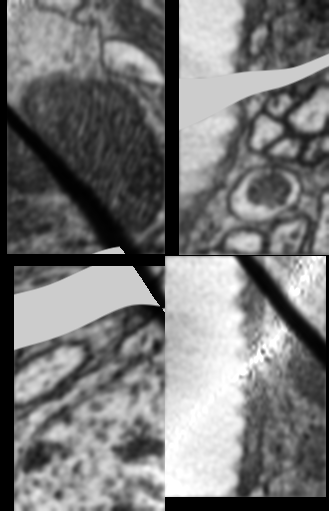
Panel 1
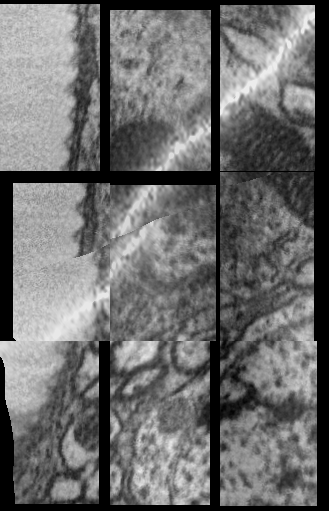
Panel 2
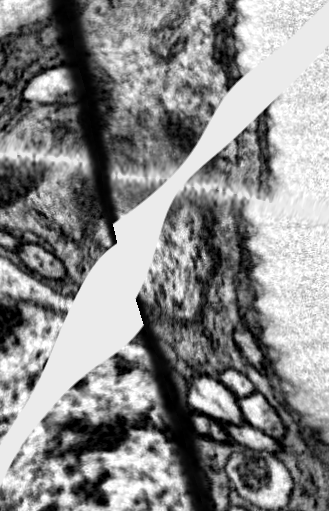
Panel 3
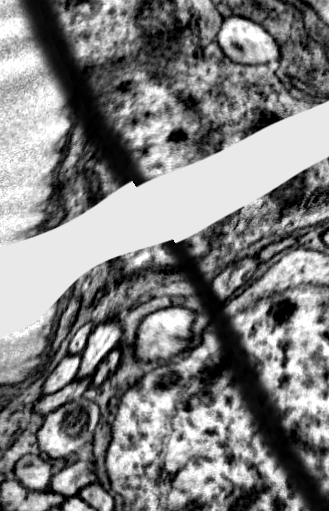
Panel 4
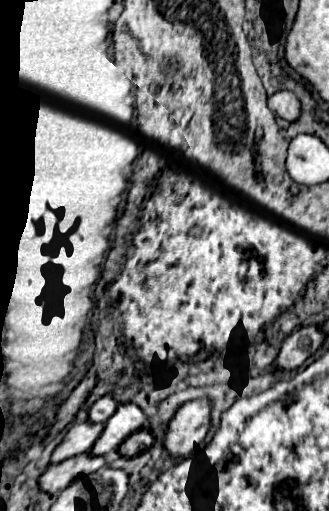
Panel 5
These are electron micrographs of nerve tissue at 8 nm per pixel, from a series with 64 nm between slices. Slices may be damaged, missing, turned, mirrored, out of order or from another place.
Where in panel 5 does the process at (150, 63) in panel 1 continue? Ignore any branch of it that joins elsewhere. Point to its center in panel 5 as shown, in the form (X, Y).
(311, 161)

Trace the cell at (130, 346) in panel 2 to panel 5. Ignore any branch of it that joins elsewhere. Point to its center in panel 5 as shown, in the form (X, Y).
(130, 417)

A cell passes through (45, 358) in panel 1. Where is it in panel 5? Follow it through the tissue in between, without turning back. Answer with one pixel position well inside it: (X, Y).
(191, 425)

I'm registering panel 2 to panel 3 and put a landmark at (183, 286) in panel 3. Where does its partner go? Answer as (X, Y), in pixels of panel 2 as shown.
(165, 266)

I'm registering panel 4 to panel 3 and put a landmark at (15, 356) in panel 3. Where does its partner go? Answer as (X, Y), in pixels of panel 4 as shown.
(272, 349)

